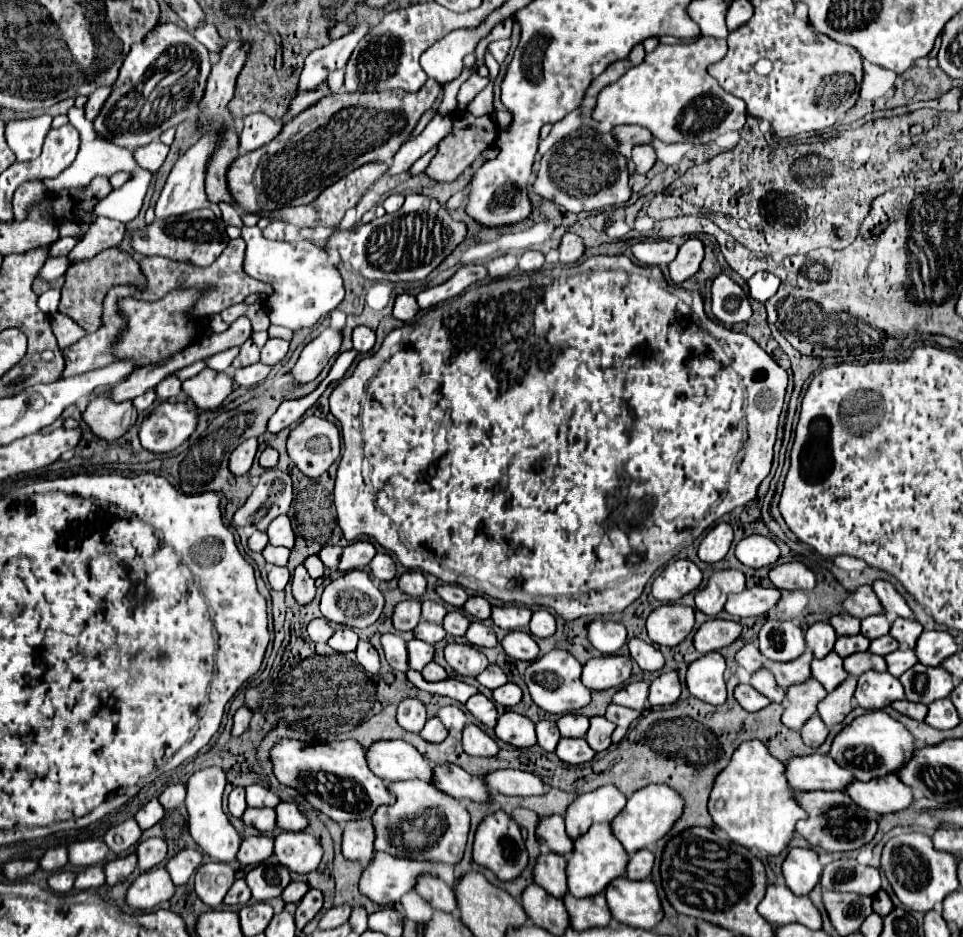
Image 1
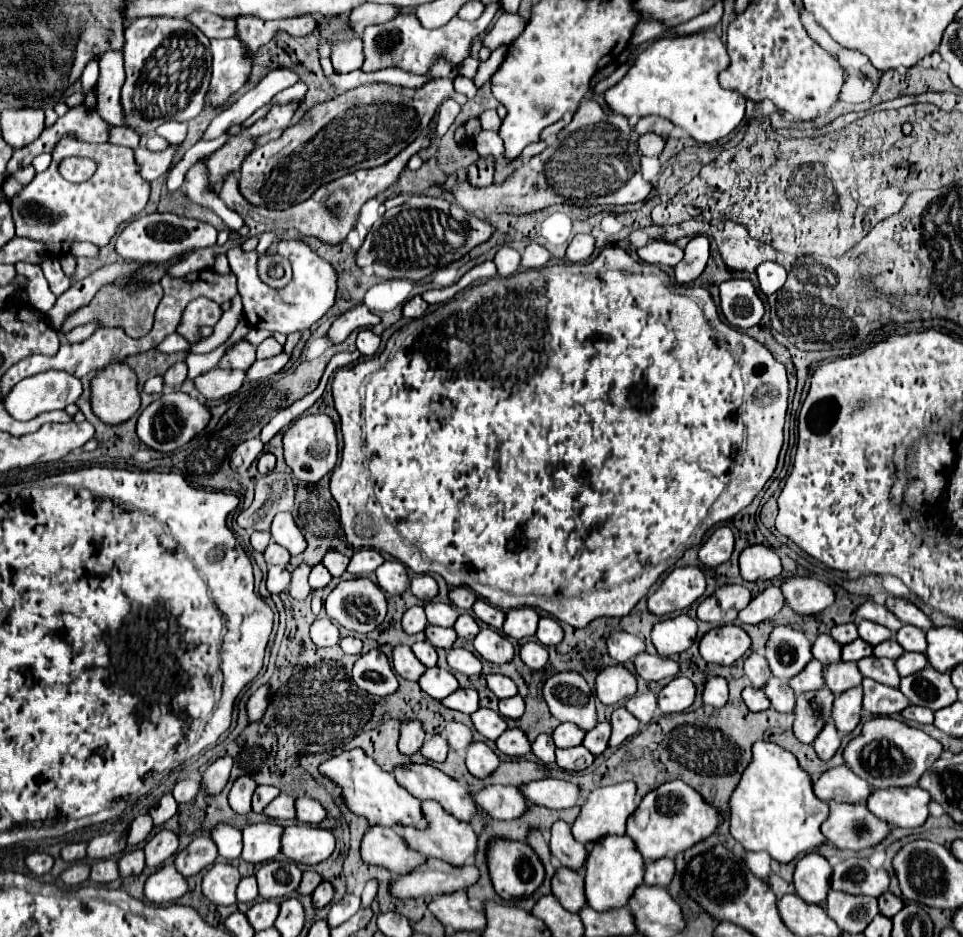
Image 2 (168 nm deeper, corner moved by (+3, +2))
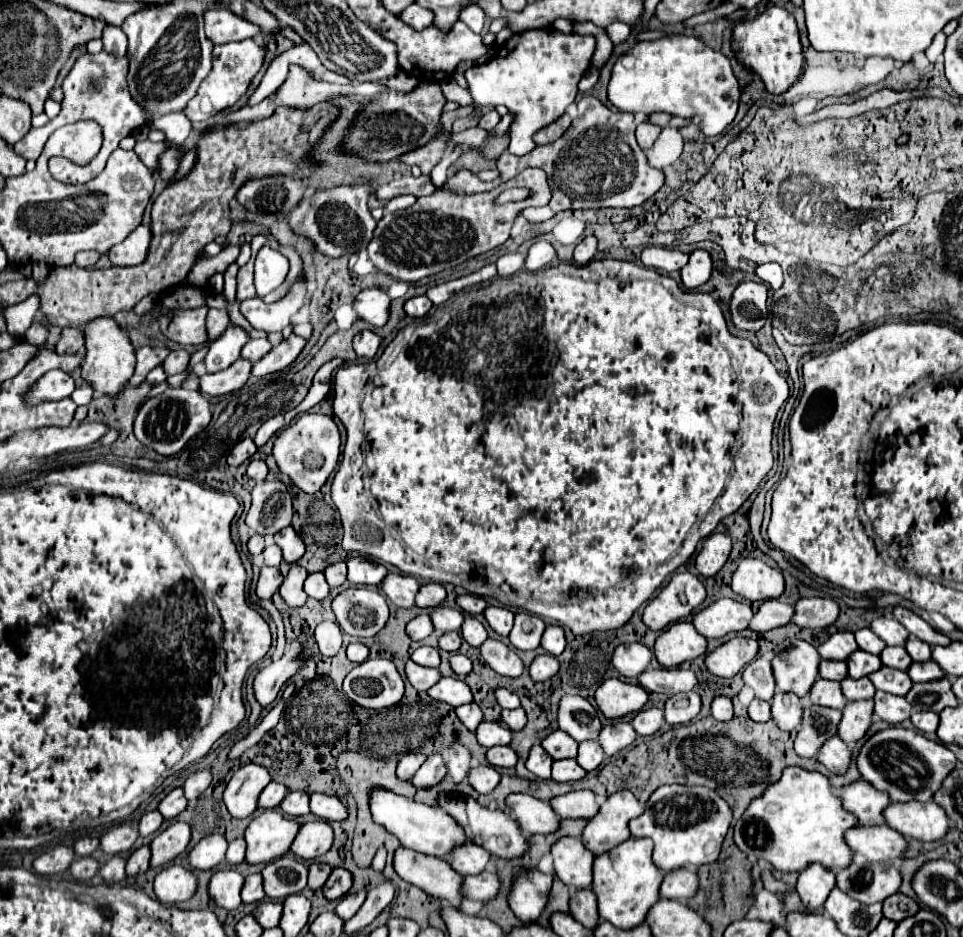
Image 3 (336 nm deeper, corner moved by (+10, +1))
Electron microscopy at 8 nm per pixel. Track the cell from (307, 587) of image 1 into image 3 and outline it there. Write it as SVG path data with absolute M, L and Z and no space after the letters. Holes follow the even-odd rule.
M292 565L290 573L286 575L284 583L280 585L280 595L282 599L290 605L290 607L302 607L308 599L308 595L304 593L302 585L304 585L304 579L308 577L308 571L300 565Z

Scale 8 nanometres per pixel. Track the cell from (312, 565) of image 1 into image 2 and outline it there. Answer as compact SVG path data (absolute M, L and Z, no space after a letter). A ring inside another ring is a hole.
M315 564L309 574L309 584L313 590L319 590L331 582L331 574L327 574L327 568L323 564Z

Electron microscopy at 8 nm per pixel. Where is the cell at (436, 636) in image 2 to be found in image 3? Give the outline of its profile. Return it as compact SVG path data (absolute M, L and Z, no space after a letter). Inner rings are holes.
M450 631L440 637L440 649L444 649L444 651L456 653L460 649L460 645L462 645L462 637L458 631Z

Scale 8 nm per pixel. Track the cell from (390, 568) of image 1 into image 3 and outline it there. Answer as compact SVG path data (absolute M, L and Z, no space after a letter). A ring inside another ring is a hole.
M390 573L382 583L382 591L386 593L386 597L392 603L396 603L396 607L404 607L404 609L410 609L416 605L414 599L418 589L420 589L420 581L408 575L402 577L402 575Z

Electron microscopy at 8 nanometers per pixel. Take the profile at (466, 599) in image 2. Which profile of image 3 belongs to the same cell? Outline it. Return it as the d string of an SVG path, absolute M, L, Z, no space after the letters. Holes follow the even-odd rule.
M460 595L456 599L458 607L470 615L480 615L484 613L484 609L488 607L488 603L482 599L482 597L476 597L476 595Z

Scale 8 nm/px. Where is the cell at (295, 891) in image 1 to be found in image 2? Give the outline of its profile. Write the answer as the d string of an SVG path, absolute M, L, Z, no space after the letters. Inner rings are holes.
M305 872L301 882L299 882L299 894L311 894L317 886L321 884L321 876L315 874L315 872Z

